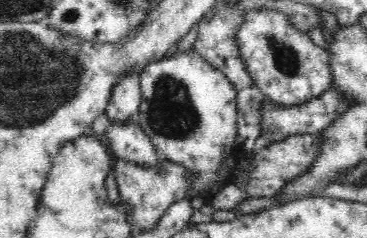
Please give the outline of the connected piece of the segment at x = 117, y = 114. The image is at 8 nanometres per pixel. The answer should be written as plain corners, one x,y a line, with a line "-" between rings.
130,71
114,83
105,114
110,121
139,124
139,106
142,99
140,77
136,71

